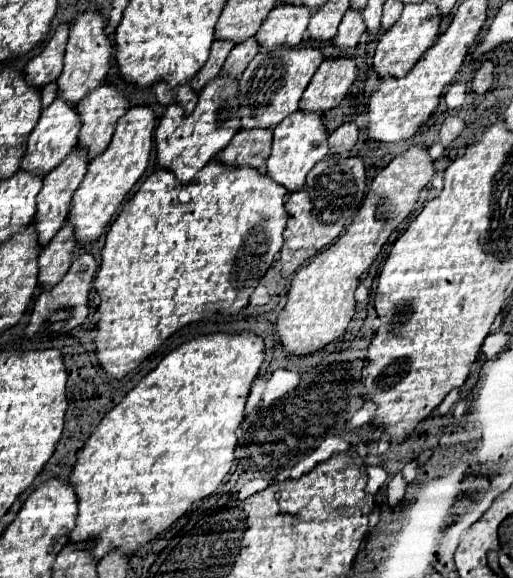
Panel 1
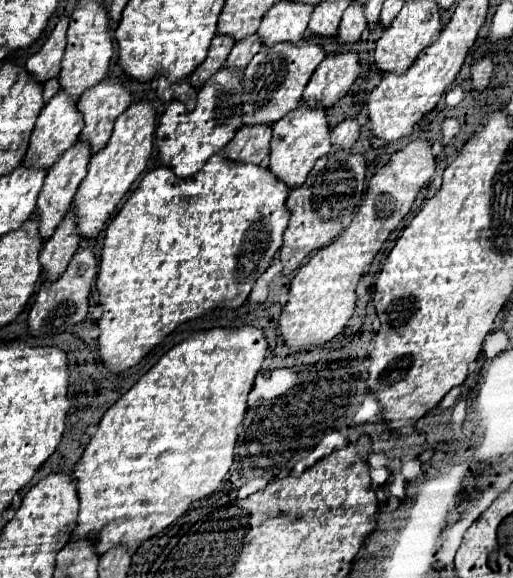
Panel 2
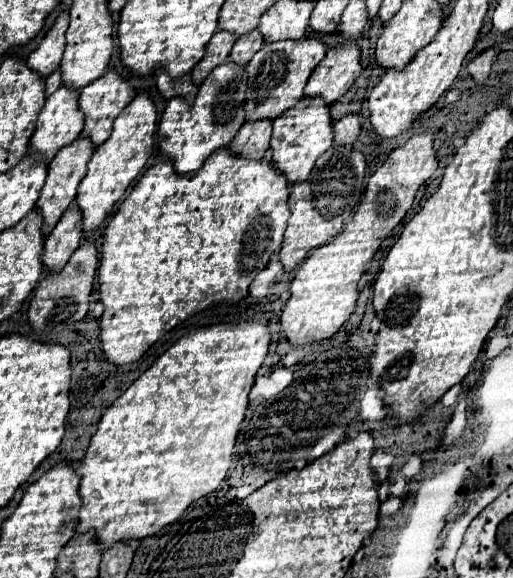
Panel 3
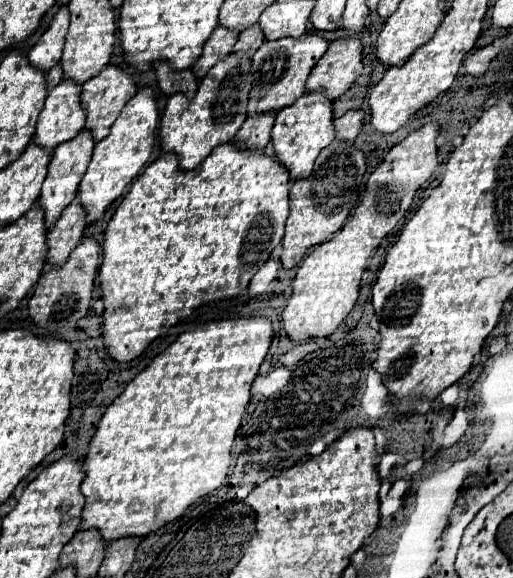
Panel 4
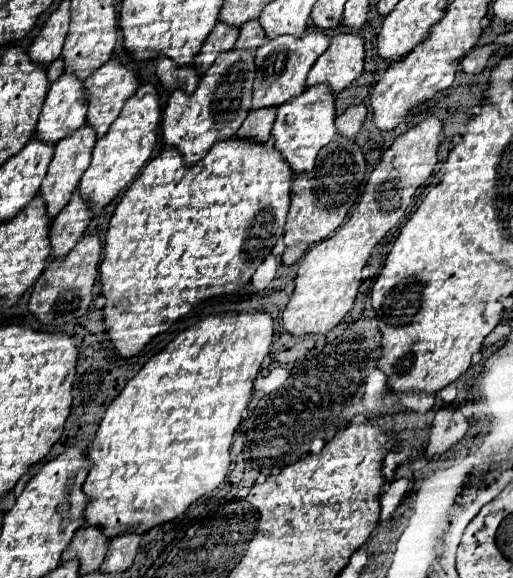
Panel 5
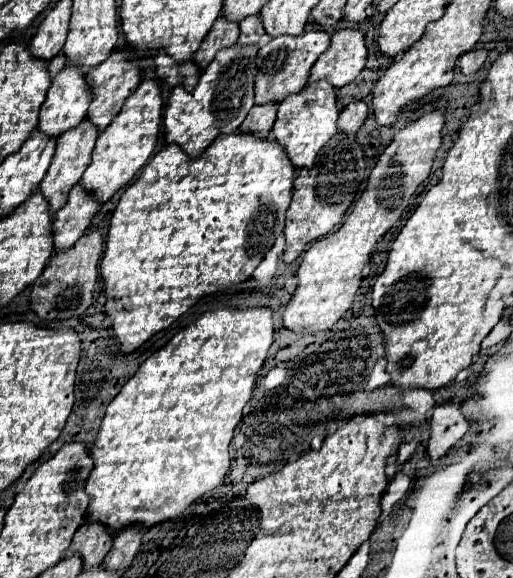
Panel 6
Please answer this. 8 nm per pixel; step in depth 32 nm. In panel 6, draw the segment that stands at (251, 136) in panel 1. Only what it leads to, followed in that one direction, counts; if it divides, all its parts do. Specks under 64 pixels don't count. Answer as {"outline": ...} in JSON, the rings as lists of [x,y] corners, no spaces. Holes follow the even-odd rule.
{"outline":[[[274,102],[252,106],[240,132],[254,132],[256,130],[258,134],[268,136],[268,130],[272,128],[272,124],[276,120],[276,108],[278,108],[278,104],[274,104]]]}

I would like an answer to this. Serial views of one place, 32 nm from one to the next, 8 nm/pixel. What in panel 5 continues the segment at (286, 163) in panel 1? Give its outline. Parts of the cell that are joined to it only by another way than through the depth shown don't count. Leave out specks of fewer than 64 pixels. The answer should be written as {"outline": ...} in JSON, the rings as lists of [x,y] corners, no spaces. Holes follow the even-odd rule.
{"outline":[[[328,84],[310,86],[300,96],[290,98],[286,104],[278,106],[278,116],[272,128],[272,138],[296,174],[310,172],[314,168],[314,160],[320,148],[328,144],[336,134],[334,120],[336,120],[334,94]]]}

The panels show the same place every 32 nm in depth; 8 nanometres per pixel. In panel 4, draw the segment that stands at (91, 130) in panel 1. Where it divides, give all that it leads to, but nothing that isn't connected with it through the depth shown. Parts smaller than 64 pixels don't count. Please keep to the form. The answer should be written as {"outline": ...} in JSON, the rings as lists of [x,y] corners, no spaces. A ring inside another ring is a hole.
{"outline":[[[108,64],[100,74],[96,74],[94,78],[90,78],[88,82],[82,84],[82,106],[86,110],[86,128],[92,130],[94,134],[94,140],[102,140],[104,136],[108,136],[110,132],[110,126],[112,122],[118,118],[120,110],[124,108],[124,104],[136,94],[138,86],[136,82],[132,80],[132,74],[126,72],[124,68],[120,66],[114,66],[114,64]]]}

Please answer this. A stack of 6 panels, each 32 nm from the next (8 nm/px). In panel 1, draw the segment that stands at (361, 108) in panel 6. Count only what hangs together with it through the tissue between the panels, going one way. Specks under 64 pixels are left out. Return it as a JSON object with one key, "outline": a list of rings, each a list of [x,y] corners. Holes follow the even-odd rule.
{"outline":[[[344,122],[340,128],[336,128],[328,142],[330,142],[330,152],[332,154],[340,154],[340,152],[348,152],[358,140],[358,126],[354,122]]]}

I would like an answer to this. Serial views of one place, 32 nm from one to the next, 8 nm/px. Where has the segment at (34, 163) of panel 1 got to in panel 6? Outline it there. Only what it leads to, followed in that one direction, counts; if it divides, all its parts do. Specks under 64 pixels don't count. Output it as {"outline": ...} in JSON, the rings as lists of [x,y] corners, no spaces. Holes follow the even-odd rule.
{"outline":[[[64,66],[52,86],[48,88],[46,102],[40,110],[38,128],[48,136],[60,136],[62,132],[78,126],[86,116],[86,110],[92,102],[92,88],[86,82],[80,66]]]}

